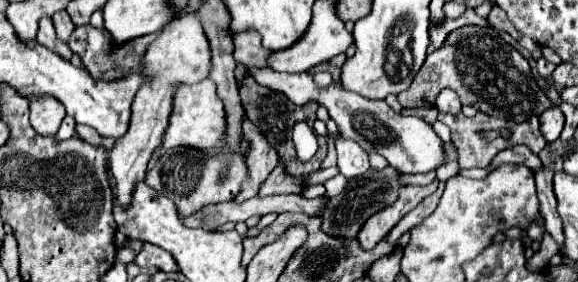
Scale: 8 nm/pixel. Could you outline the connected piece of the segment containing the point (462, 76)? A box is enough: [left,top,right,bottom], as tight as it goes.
[398,27,552,123]

